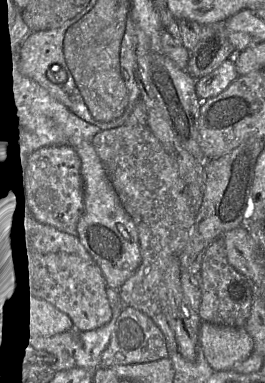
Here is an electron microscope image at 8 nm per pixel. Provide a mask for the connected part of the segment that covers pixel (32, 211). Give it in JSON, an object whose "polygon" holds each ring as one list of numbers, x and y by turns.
{"polygon":[[59,146,41,149,26,169,22,200,27,209,27,217,33,222,77,236,77,224,84,211,84,185,81,160,74,148]]}

